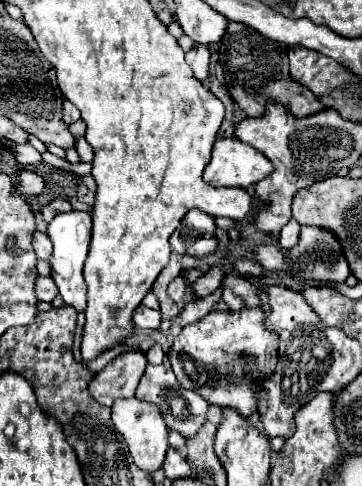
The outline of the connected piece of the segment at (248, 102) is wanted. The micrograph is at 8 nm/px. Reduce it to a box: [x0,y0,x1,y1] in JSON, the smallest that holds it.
[218,22,324,116]

